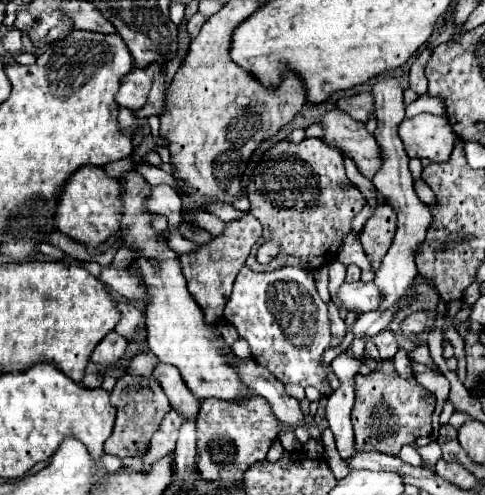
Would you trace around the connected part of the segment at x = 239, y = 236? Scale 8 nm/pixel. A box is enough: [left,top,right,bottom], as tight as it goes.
[179,212,261,322]

